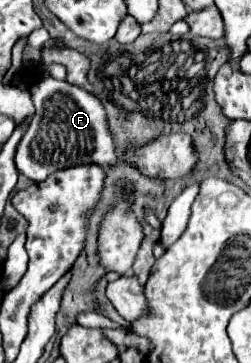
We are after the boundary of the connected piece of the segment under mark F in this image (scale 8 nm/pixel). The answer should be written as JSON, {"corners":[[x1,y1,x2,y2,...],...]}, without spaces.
{"corners":[[56,78,34,82,34,86,30,86,30,94,36,112,16,152,16,168,20,174,30,178,32,182,42,182,56,170,78,164,96,162,116,166,114,142,108,130,106,110,100,100,78,86]]}

